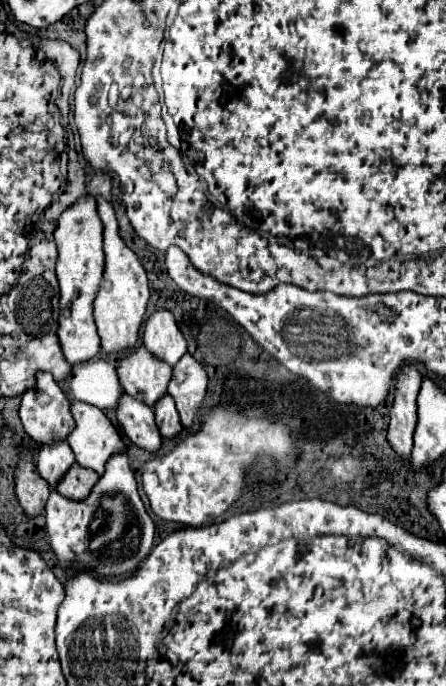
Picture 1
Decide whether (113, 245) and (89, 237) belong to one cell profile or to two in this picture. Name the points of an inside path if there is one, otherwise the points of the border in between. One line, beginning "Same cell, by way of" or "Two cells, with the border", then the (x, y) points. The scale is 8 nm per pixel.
Two cells, with the border (97, 198), (97, 212), (103, 223), (105, 269), (93, 304), (95, 323)

